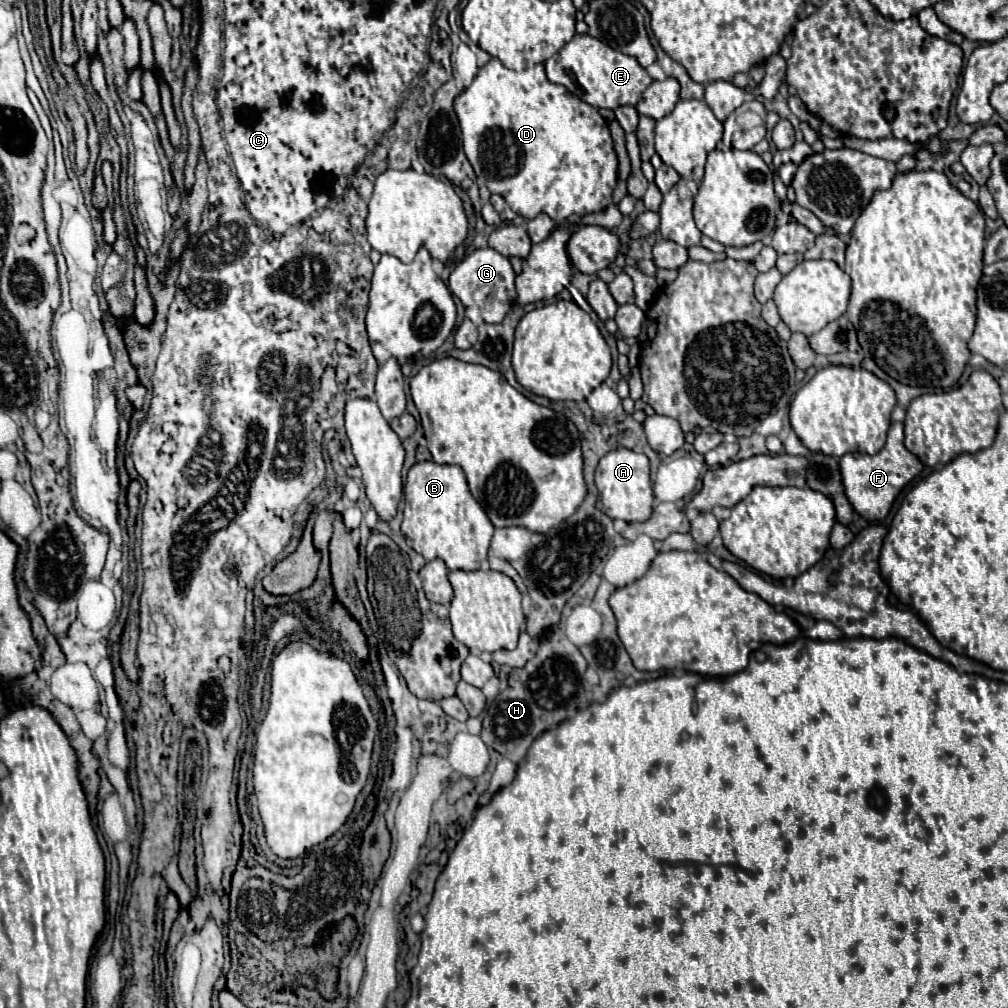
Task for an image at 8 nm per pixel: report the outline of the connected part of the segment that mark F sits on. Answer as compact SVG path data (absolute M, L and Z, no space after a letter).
M892 422L888 430L888 440L884 448L876 456L850 452L840 458L840 470L842 470L842 484L846 490L846 496L850 498L850 504L854 510L864 516L866 520L882 520L890 512L890 506L898 492L922 472L922 462L918 456L906 450L904 446L904 424Z

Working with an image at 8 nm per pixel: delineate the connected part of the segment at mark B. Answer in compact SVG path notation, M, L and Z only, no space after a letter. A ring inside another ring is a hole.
M418 462L408 470L406 484L404 484L404 520L402 520L402 534L406 542L422 554L426 560L442 558L450 570L478 570L480 564L486 560L488 546L494 534L494 526L486 512L478 506L468 490L468 482L464 470L460 466L442 466L436 462Z

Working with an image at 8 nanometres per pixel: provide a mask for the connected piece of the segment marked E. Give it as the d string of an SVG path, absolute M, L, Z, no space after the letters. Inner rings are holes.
M576 34L558 54L554 54L546 62L546 76L550 82L566 86L572 94L582 94L582 100L594 108L612 110L618 106L636 106L642 92L652 84L652 78L634 56L612 50L590 34Z

